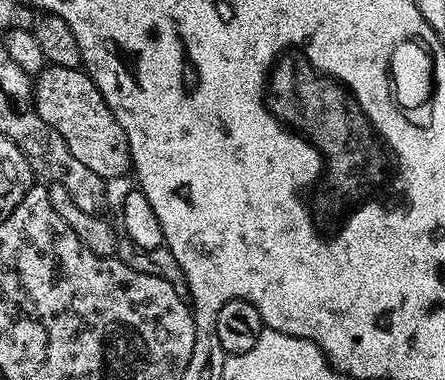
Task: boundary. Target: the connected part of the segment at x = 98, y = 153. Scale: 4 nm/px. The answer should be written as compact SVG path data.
M47 65L38 72L33 85L34 108L52 129L56 129L56 133L60 133L60 137L64 137L76 161L88 165L92 173L107 181L118 179L131 170L128 137L85 70Z

